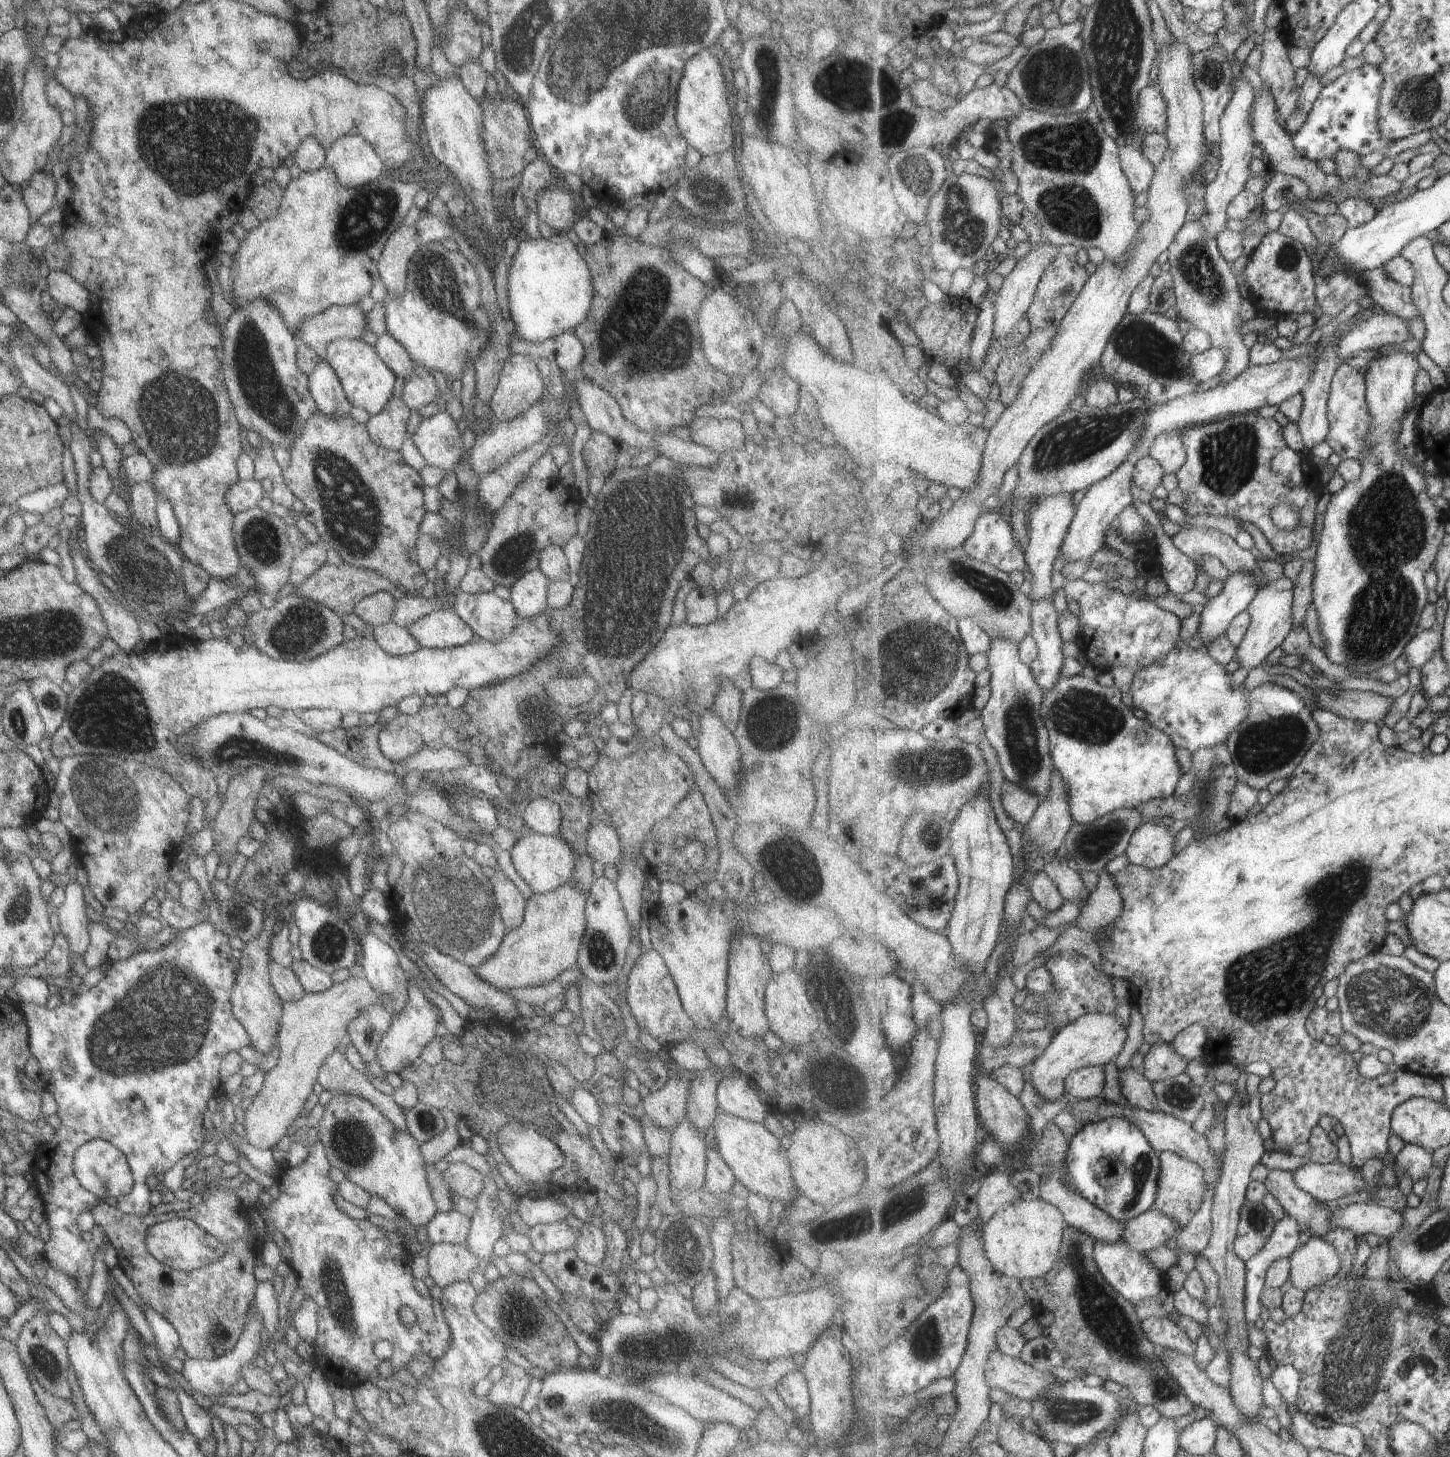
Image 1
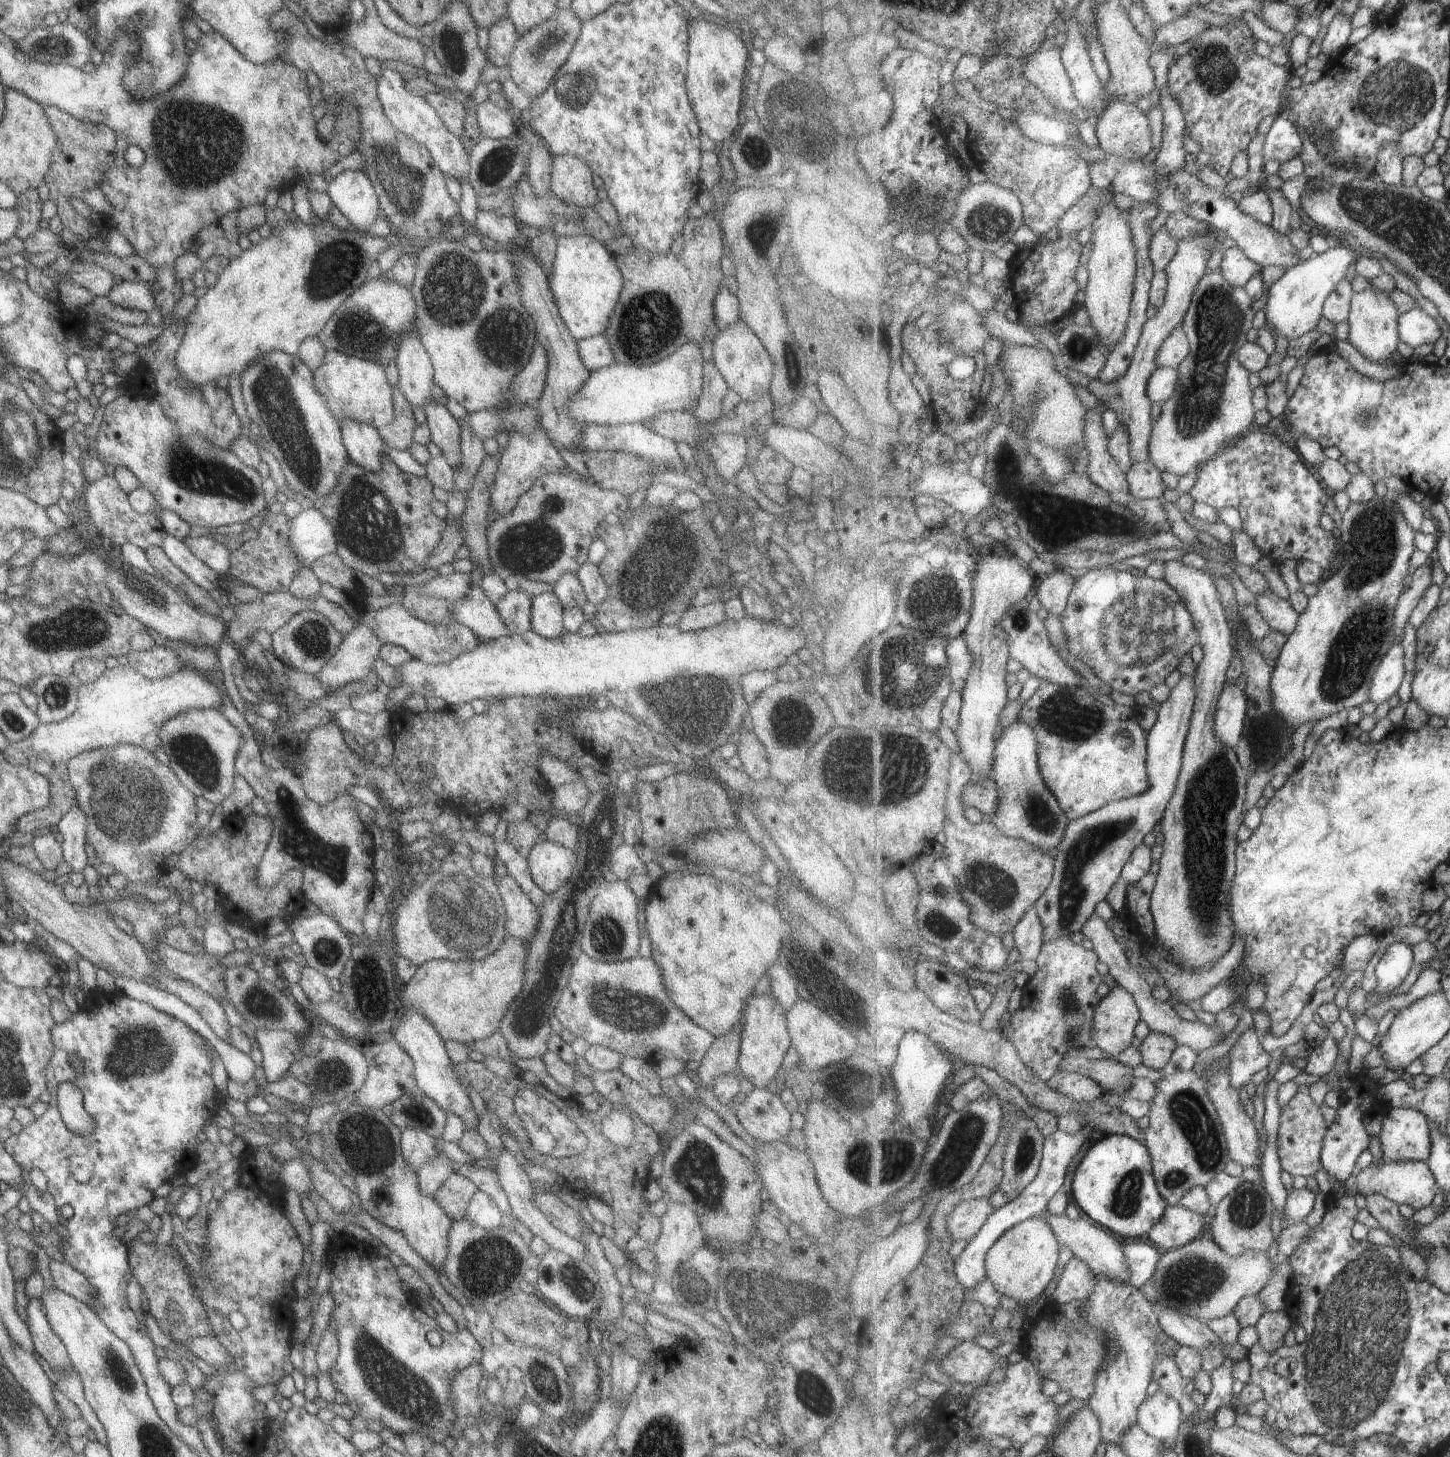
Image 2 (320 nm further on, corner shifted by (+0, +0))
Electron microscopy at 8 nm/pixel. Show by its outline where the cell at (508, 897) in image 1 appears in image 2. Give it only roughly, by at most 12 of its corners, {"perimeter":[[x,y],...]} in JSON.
{"perimeter":[[511,875],[495,877],[504,936],[528,944],[538,908]]}

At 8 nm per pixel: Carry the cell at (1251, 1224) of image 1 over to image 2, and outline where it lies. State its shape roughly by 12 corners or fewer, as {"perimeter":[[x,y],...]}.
{"perimeter":[[1242,1181],[1214,1208],[1208,1230],[1230,1255],[1273,1246],[1264,1183]]}

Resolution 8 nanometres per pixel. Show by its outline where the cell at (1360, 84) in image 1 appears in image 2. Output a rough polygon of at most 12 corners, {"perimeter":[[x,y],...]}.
{"perimeter":[[1278,114],[1266,134],[1265,160],[1304,155],[1297,126]]}

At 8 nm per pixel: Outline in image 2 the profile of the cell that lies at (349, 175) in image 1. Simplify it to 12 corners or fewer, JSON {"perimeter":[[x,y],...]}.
{"perimeter":[[361,170],[337,174],[326,195],[338,220],[359,231],[380,216]]}

